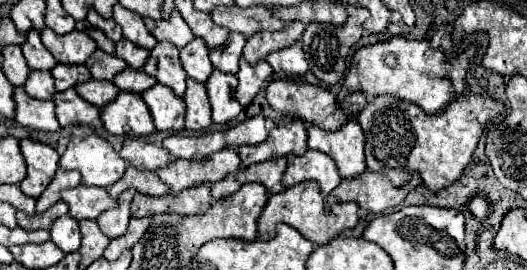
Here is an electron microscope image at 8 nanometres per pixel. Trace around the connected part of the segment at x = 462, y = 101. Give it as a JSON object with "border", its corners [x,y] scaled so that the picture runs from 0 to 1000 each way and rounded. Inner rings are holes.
{"border":[[[901,344],[871,352],[829,426],[806,426],[791,389],[761,374],[757,359],[708,359],[677,426],[677,456],[693,493],[696,626],[734,648],[750,693],[776,678],[791,633],[810,700],[833,707],[879,648],[920,456],[954,411],[954,381]]]}

